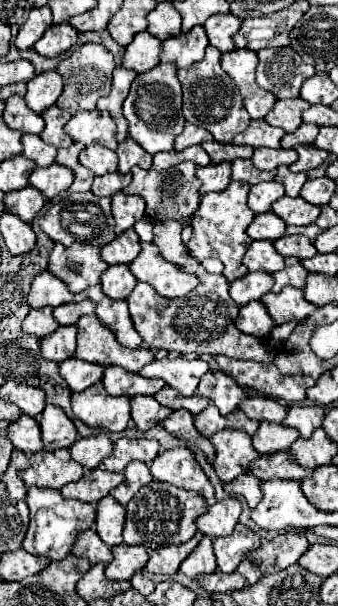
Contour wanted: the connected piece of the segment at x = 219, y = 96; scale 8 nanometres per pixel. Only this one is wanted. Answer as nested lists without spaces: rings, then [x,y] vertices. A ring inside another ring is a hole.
[[[208,46],[204,60],[178,72],[178,80],[184,92],[182,112],[190,124],[198,124],[198,128],[206,128],[214,136],[214,140],[222,144],[230,144],[236,134],[244,132],[244,128],[250,122],[250,116],[242,104],[242,96],[236,84],[220,68],[220,52],[216,48]]]

